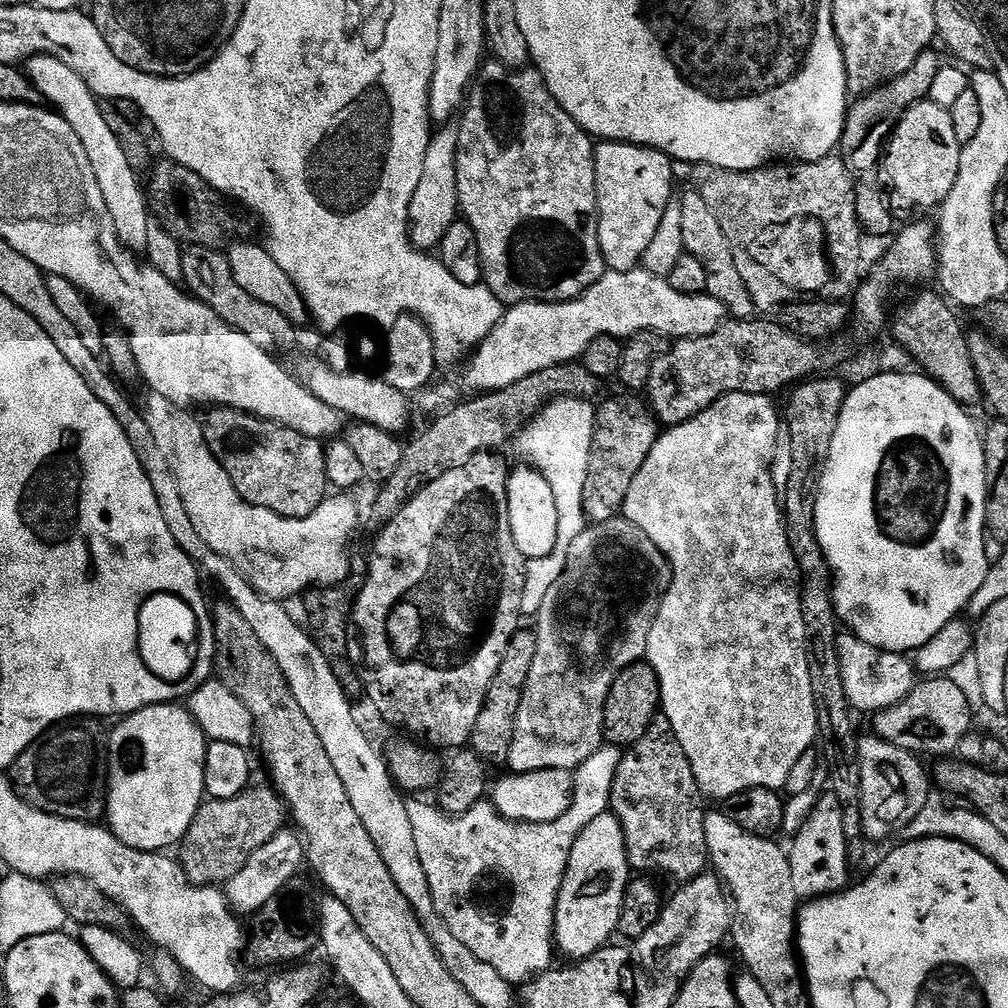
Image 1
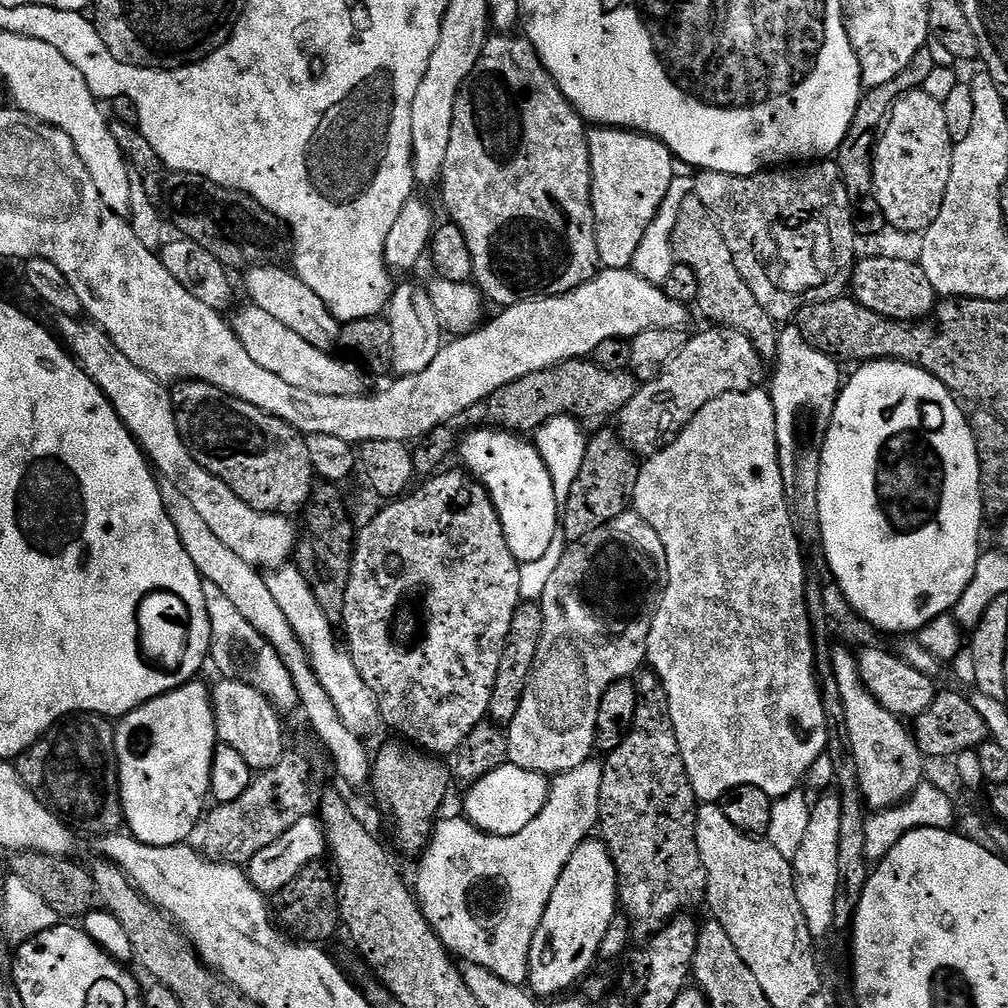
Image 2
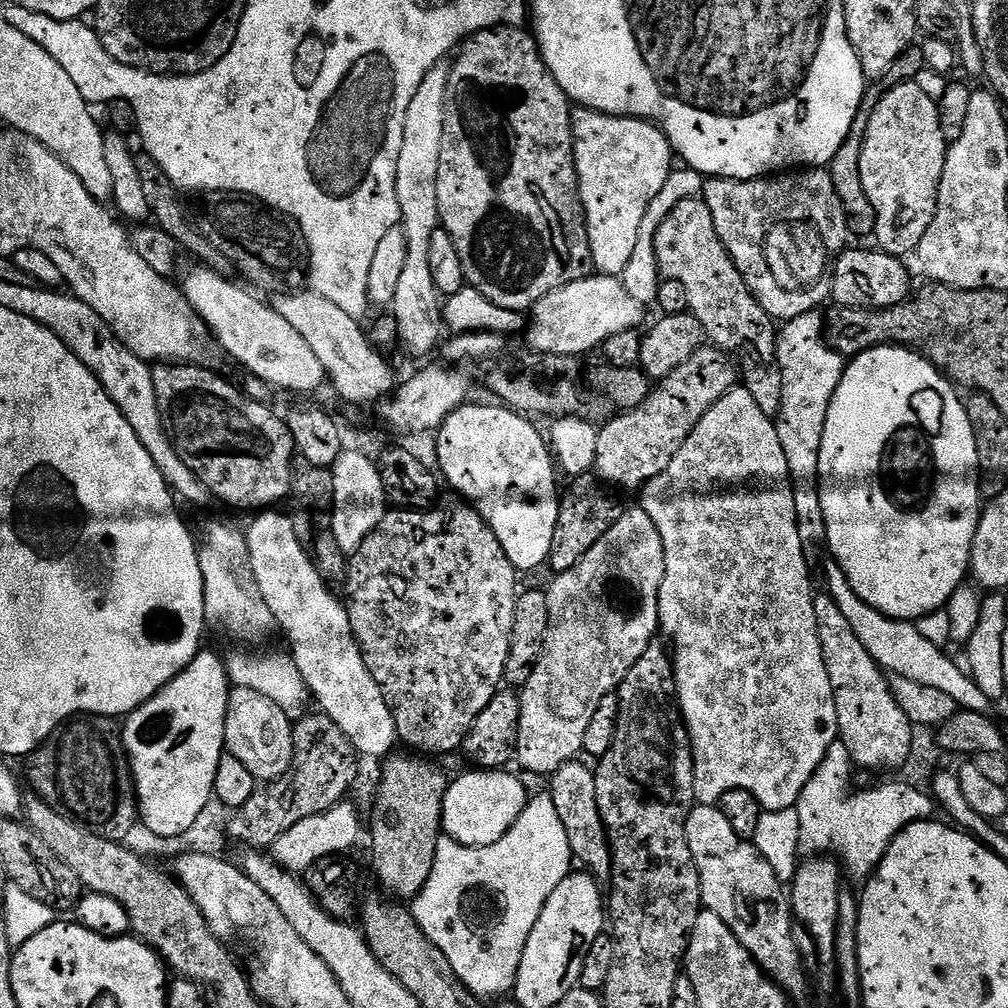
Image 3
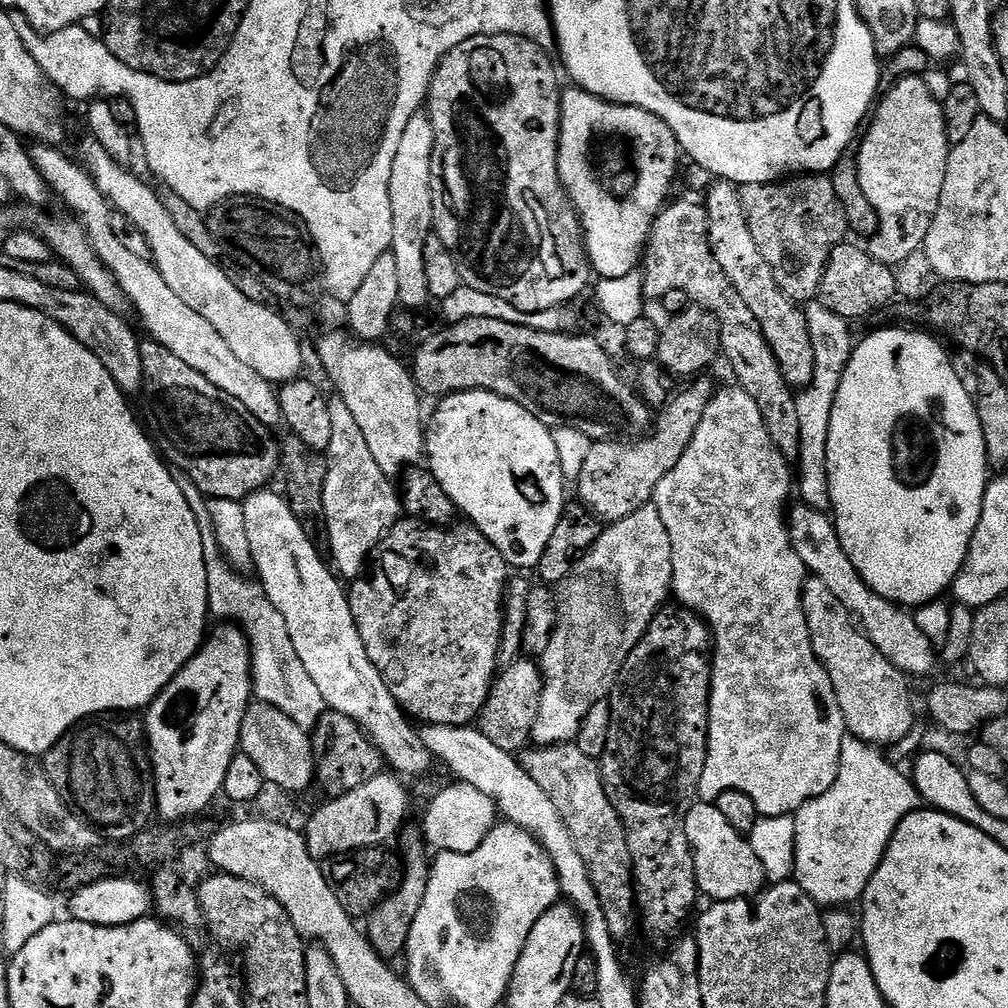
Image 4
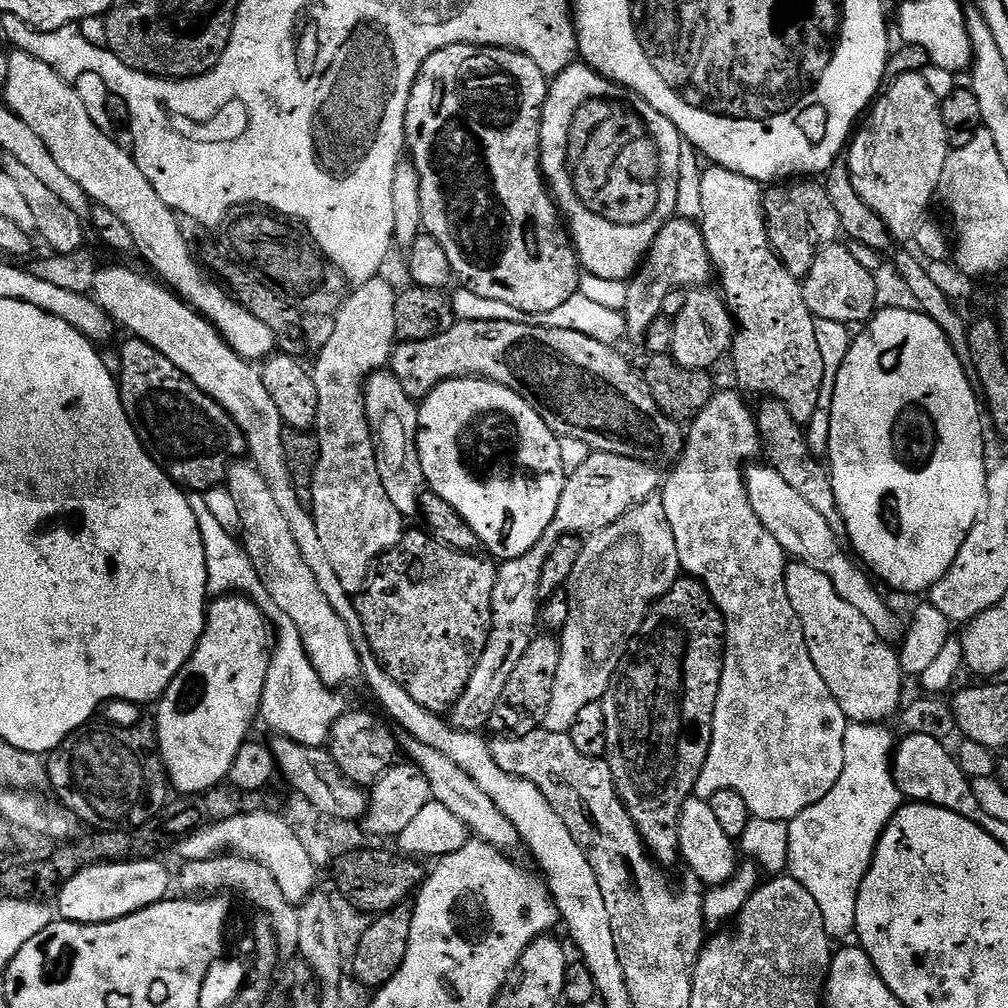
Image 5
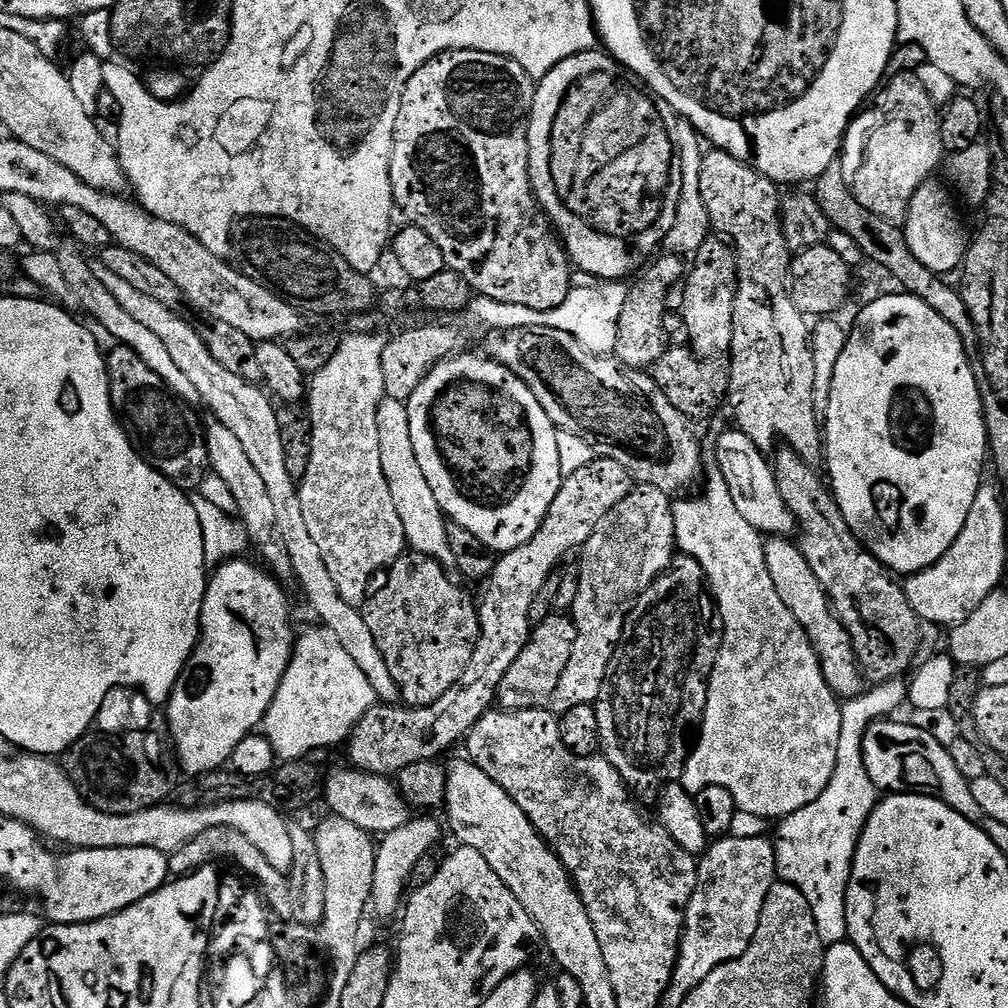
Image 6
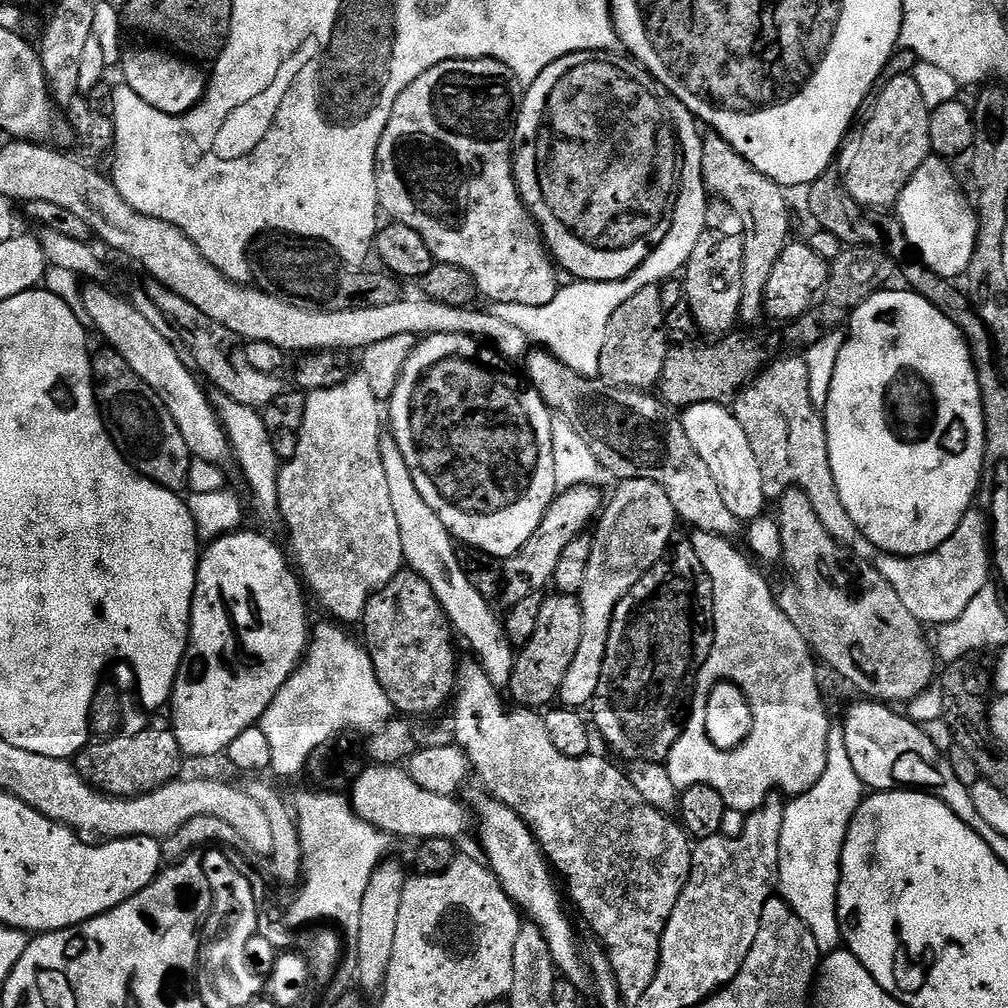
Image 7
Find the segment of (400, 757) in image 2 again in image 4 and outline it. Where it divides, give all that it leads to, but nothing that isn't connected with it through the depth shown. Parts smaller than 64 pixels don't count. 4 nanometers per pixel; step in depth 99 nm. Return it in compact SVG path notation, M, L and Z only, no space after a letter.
M405 827L399 840L400 848L404 851L404 860L402 856L402 871L399 873L398 883L395 885L394 890L389 892L372 909L366 920L366 923L368 923L368 928L366 927L368 941L372 944L372 949L379 956L385 958L392 958L391 956L396 956L399 952L401 955L407 949L410 926L426 898L426 886L428 885L430 871L430 856L424 853L426 844L422 839L421 829L419 827Z

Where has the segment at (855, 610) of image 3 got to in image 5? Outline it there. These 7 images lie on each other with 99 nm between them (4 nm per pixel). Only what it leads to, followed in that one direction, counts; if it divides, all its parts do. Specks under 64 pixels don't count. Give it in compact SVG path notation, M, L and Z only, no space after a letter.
M749 463L743 469L746 494L750 498L750 506L754 506L754 514L758 514L758 522L762 522L762 526L766 526L766 530L770 530L774 538L778 538L778 546L782 546L793 561L814 566L814 570L822 570L822 574L826 574L826 578L834 582L834 590L838 590L838 594L842 594L842 598L846 598L846 602L850 602L850 606L859 610L862 618L866 618L866 622L874 626L874 634L878 634L878 638L893 646L899 645L904 639L905 621L900 621L888 609L883 594L875 588L877 585L870 579L869 573L847 551L844 553L840 549L837 529L826 522L826 518L822 518L822 514L818 514L818 510L814 510L814 506L810 506L806 498L802 498L800 490L794 487L791 480L786 479L784 473L774 466L768 465L767 468L760 463Z

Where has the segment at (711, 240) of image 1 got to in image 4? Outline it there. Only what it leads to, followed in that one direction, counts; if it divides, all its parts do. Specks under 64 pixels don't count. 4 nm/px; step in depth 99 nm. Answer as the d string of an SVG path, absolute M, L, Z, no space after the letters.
M673 199L661 208L652 223L652 232L644 246L642 275L645 301L660 302L670 290L682 290L693 305L716 317L720 325L720 352L728 352L728 364L736 372L748 372L752 384L760 384L758 399L760 413L766 422L770 438L776 441L776 449L785 458L792 458L800 451L798 412L793 389L784 379L782 370L758 326L758 318L750 314L750 306L742 302L738 290L726 278L718 258L714 258L708 241L708 209L703 203Z

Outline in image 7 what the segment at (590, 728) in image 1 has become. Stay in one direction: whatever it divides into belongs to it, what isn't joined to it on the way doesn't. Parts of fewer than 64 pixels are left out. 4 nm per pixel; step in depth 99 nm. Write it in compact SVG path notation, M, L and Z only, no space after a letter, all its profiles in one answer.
M626 480L619 485L621 488L613 494L612 500L607 501L606 507L601 511L598 517L598 523L595 525L596 532L592 536L592 549L590 550L590 567L586 570L586 582L582 582L582 590L578 597L580 605L582 606L582 614L584 615L584 625L582 626L582 642L578 646L578 654L574 654L574 662L570 662L570 670L566 670L566 678L562 682L560 687L560 695L558 697L559 703L566 708L575 708L577 710L583 709L584 707L591 705L592 699L596 696L596 691L598 690L598 682L602 678L602 662L606 658L606 642L608 641L608 635L610 634L610 626L612 625L612 615L614 610L618 606L618 602L622 602L622 598L626 598L626 594L636 583L645 576L655 564L660 561L665 552L668 551L673 539L676 524L678 525L678 517L674 506L670 506L670 498L666 498L666 490L662 486L658 486L654 482L649 480Z

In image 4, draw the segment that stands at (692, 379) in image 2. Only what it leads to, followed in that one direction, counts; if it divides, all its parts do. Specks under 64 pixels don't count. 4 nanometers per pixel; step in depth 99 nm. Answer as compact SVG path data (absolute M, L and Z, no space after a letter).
M704 378L693 379L689 383L693 384L685 392L677 391L659 409L651 429L652 436L633 439L636 440L633 444L620 444L624 442L616 438L593 443L590 455L582 466L582 474L574 481L574 488L580 495L579 503L585 509L593 508L600 512L601 521L611 522L634 514L634 510L645 507L651 501L658 482L662 482L662 478L678 466L678 458L682 458L686 446L690 446L694 430L698 430L698 422L702 422L702 414L713 398L711 382L700 379Z

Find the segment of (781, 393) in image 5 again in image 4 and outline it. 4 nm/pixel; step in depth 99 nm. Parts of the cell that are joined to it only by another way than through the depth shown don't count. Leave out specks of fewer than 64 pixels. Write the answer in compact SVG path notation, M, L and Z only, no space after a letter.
M716 182L707 189L706 195L708 241L714 258L718 258L718 266L722 266L734 290L738 290L742 302L750 306L750 314L758 318L758 326L762 326L762 334L782 370L784 379L792 386L807 385L812 374L814 348L804 322L803 311L788 299L788 295L778 286L770 266L762 258L744 217L744 207L737 185Z

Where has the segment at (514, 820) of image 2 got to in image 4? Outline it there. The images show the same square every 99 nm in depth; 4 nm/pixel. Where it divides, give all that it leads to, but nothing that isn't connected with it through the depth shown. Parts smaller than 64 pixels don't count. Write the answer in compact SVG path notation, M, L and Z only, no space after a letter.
M452 782L449 788L444 788L428 804L428 813L422 823L422 836L429 845L436 850L470 854L478 850L493 828L498 823L498 809L486 794L474 790L474 786Z

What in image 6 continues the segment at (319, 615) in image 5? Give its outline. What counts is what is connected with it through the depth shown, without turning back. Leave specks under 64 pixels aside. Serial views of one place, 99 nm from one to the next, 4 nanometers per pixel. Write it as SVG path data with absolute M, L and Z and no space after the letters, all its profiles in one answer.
M213 418L209 419L203 425L203 430L204 445L208 451L208 468L211 475L222 478L222 482L226 482L230 494L234 494L234 502L238 502L238 516L246 526L251 547L260 551L267 571L271 572L273 576L277 578L291 577L290 554L286 554L286 546L278 534L278 521L274 514L273 502L266 491L261 475L257 473L257 469L250 462L233 431L228 430L222 422Z

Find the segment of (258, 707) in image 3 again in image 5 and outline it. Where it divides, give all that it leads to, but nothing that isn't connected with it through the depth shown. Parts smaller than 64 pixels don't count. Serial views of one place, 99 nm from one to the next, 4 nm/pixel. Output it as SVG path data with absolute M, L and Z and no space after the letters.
M276 736L270 747L276 759L279 775L293 788L292 792L308 799L332 820L346 822L356 820L368 811L369 793L361 785L351 784L338 770L334 758L323 747L307 748L306 746L288 740L284 736Z

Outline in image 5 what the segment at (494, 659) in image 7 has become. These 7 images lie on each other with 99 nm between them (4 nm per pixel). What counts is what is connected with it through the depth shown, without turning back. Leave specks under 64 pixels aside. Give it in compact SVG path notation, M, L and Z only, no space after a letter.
M381 370L372 373L364 386L364 405L368 415L368 425L372 431L372 442L376 446L376 461L378 462L378 474L382 478L382 486L386 486L386 495L390 502L406 518L412 518L420 510L420 493L425 491L426 481L422 474L422 466L416 449L416 435L420 429L420 410L417 401L412 400L406 390L402 390L402 382L390 370Z

